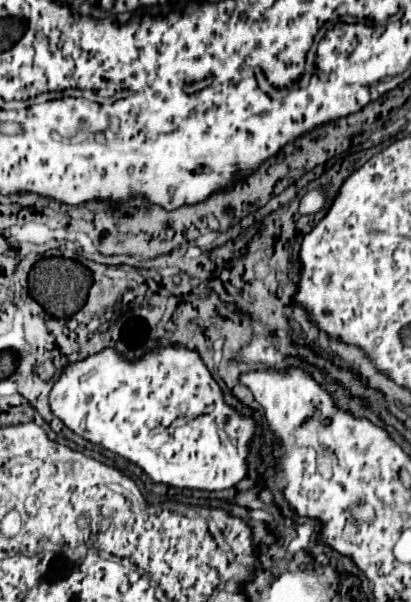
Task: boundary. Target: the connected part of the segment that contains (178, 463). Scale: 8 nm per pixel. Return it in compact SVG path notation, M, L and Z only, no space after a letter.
M177 344L157 346L129 360L115 348L103 348L93 356L63 366L49 392L49 406L77 436L135 462L153 482L175 488L225 490L247 476L247 456L249 442L255 436L255 420L239 414L223 400L221 386L197 350Z

